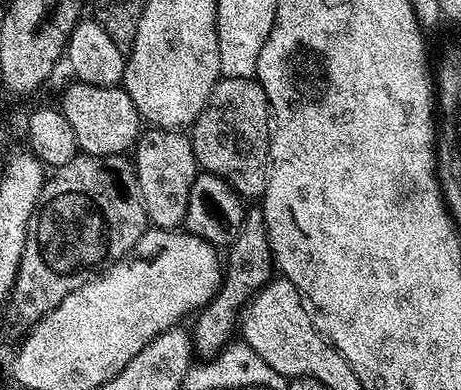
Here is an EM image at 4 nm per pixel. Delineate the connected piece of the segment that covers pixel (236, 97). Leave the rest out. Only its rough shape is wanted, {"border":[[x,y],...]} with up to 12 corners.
{"border":[[221,77],[192,123],[196,165],[263,199],[270,111],[255,78]]}

